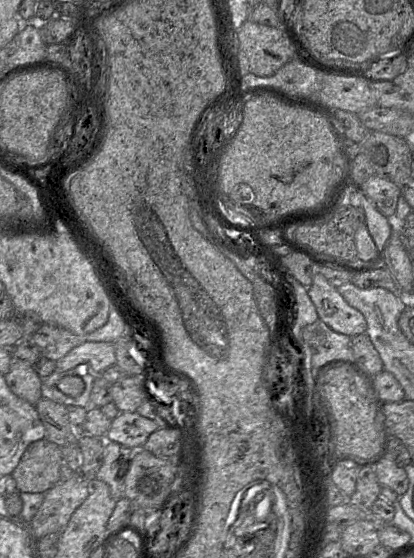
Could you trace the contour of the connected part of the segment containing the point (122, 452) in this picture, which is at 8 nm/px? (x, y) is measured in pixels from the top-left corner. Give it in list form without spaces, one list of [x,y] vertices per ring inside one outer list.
[[[105,442],[104,459],[96,479],[108,485],[111,496],[116,500],[124,497],[125,476],[136,450],[118,443]]]

